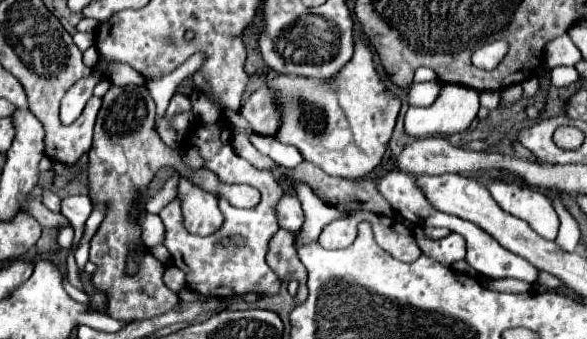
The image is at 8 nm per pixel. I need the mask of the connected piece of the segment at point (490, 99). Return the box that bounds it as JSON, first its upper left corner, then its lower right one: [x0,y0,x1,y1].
[480,90,500,110]

